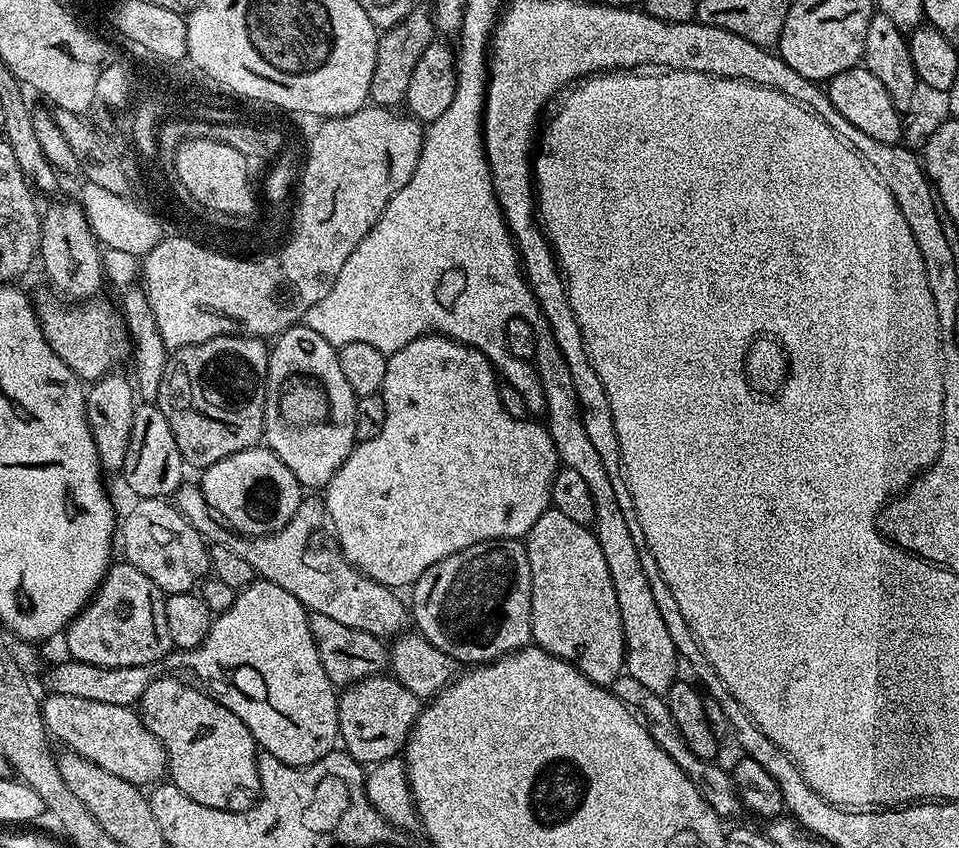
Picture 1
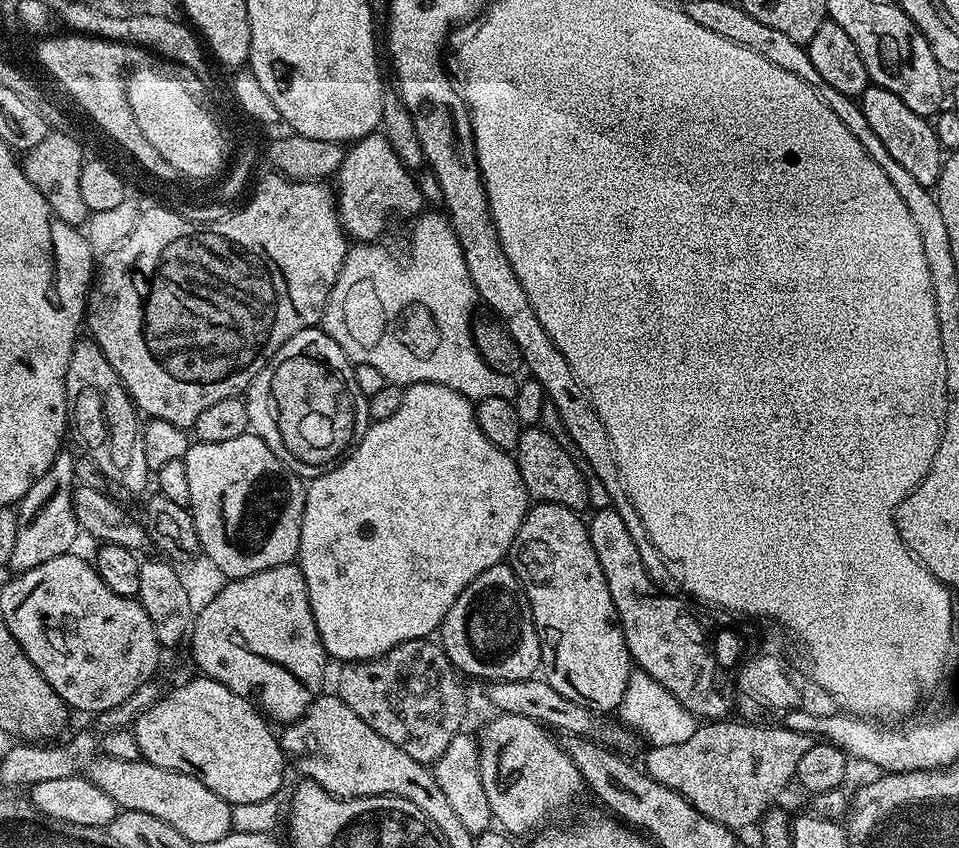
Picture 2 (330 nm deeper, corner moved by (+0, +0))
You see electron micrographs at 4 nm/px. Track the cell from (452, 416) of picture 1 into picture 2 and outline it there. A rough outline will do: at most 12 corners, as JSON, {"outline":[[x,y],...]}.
{"outline":[[473,401],[402,406],[306,488],[324,651],[431,637],[530,497]]}

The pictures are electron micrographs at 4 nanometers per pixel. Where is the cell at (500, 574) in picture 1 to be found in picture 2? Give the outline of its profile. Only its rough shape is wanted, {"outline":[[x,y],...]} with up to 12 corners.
{"outline":[[507,563],[450,606],[442,647],[484,682],[531,680],[540,636]]}

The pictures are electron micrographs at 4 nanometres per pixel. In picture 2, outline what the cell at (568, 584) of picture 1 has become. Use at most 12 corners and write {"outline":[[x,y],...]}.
{"outline":[[533,503],[510,553],[543,679],[615,713],[634,671],[566,506]]}

